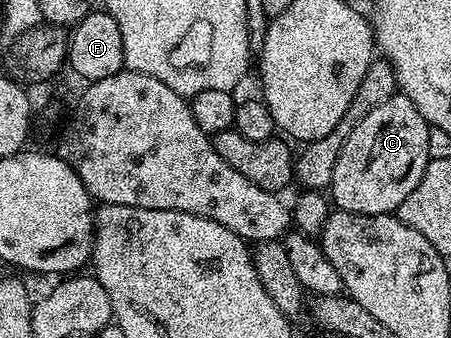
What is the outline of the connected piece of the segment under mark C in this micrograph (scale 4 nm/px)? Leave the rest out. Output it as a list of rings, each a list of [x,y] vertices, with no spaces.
[[[404,93],[393,94],[384,104],[376,104],[342,143],[328,187],[331,203],[353,214],[394,214],[412,193],[412,188],[420,184],[420,176],[424,176],[424,168],[430,163],[430,129],[416,104]]]

